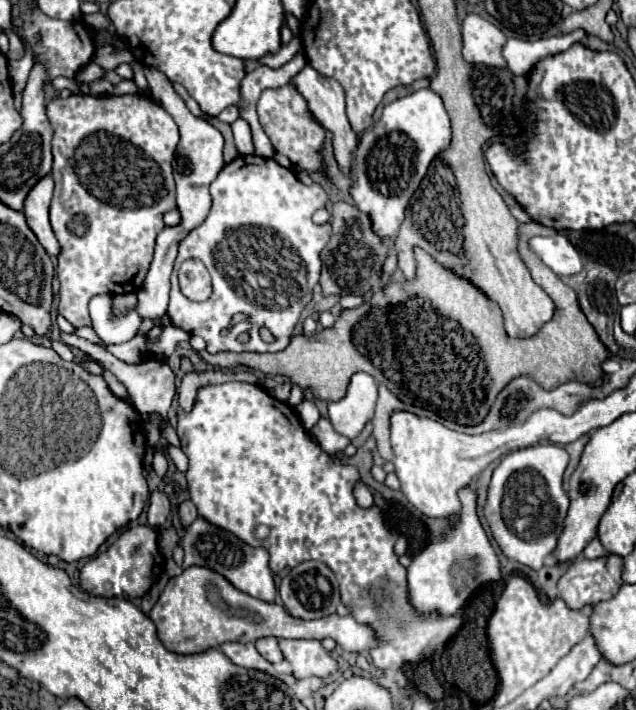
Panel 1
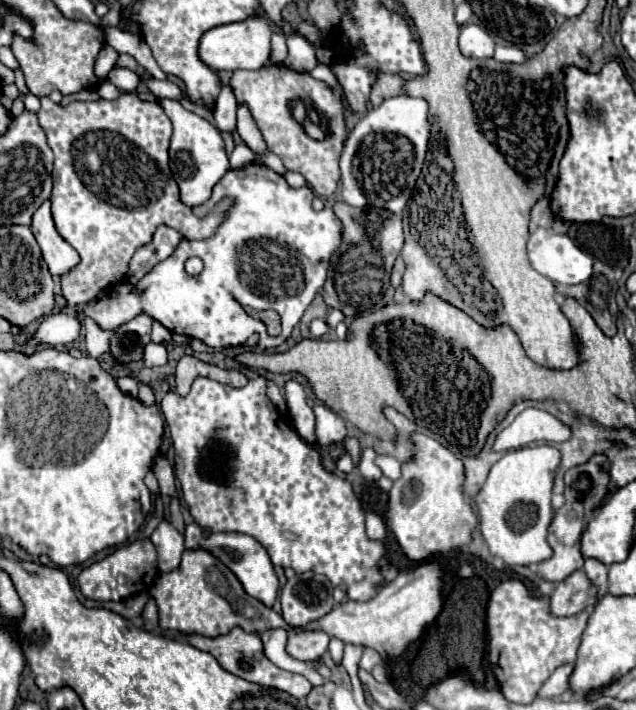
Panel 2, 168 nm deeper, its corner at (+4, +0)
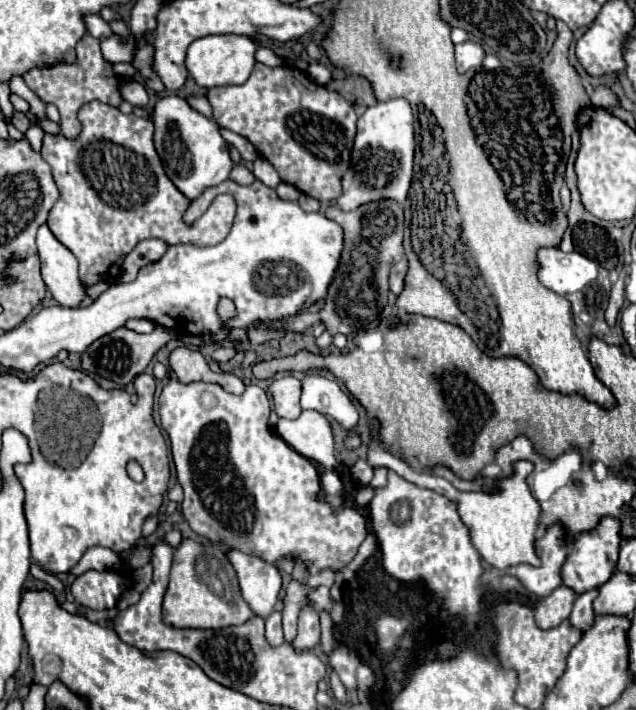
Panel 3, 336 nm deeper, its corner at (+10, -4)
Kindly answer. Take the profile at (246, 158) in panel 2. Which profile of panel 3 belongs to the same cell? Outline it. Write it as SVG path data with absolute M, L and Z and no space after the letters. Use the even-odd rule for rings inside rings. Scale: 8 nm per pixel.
M238 163L230 171L230 179L236 181L236 183L240 183L240 185L250 185L254 181L254 175L252 175L252 171L248 167L244 167L242 163Z

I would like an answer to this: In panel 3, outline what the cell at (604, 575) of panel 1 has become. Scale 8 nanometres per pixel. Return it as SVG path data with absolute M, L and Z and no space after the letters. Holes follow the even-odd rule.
M566 585L556 587L548 597L540 599L538 605L534 607L536 625L540 629L558 627L564 619L570 617L574 599L576 599L576 593L570 587L566 587Z

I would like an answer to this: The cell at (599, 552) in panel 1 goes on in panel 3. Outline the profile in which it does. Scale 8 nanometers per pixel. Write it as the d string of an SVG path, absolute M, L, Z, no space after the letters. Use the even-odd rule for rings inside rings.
M590 589L590 591L582 593L582 595L578 595L578 599L574 603L574 609L570 613L570 621L580 631L586 631L594 623L596 613L592 609L592 601L596 599L596 595L598 595L598 589Z

